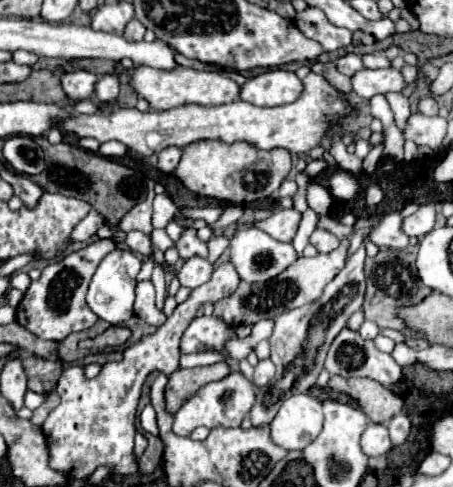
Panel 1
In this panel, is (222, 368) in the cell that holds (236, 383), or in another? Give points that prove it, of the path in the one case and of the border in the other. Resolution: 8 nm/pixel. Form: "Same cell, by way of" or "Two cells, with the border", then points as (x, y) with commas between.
Two cells, with the border (173, 415), (202, 386), (216, 380), (221, 380), (231, 372)

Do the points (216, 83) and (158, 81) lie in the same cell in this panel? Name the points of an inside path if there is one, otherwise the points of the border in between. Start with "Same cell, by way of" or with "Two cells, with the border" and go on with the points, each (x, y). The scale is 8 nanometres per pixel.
Same cell, by way of (187, 75)

